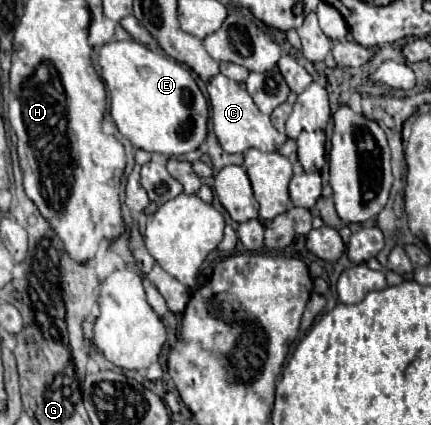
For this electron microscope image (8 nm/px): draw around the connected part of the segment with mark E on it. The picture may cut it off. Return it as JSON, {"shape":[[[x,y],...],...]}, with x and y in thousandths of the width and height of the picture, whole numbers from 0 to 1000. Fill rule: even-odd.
{"shape":[[[316,94],[241,104],[227,151],[255,216],[255,268],[274,306],[316,348],[418,367],[478,329],[483,245],[427,151],[353,122]]]}

